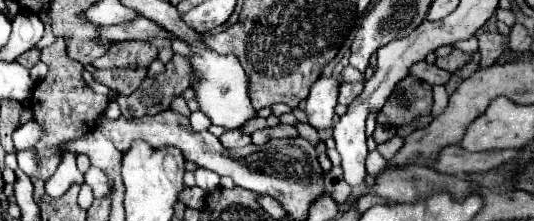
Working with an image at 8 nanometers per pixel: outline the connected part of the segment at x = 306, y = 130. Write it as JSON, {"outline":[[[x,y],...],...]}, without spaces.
{"outline":[[[297,122],[297,124],[295,124],[295,128],[297,128],[297,132],[299,132],[303,138],[307,138],[313,146],[319,142],[319,134],[317,134],[317,130],[315,130],[313,126],[303,124],[303,122]]]}

